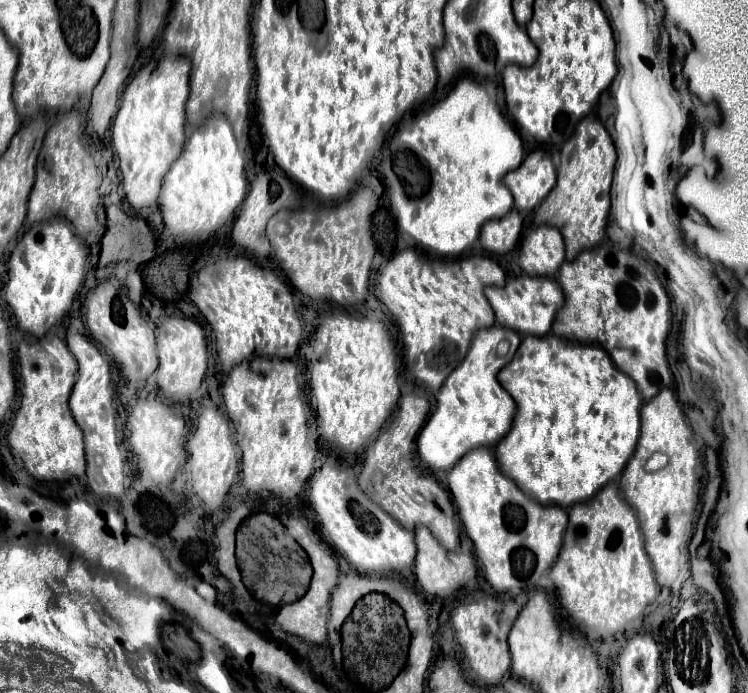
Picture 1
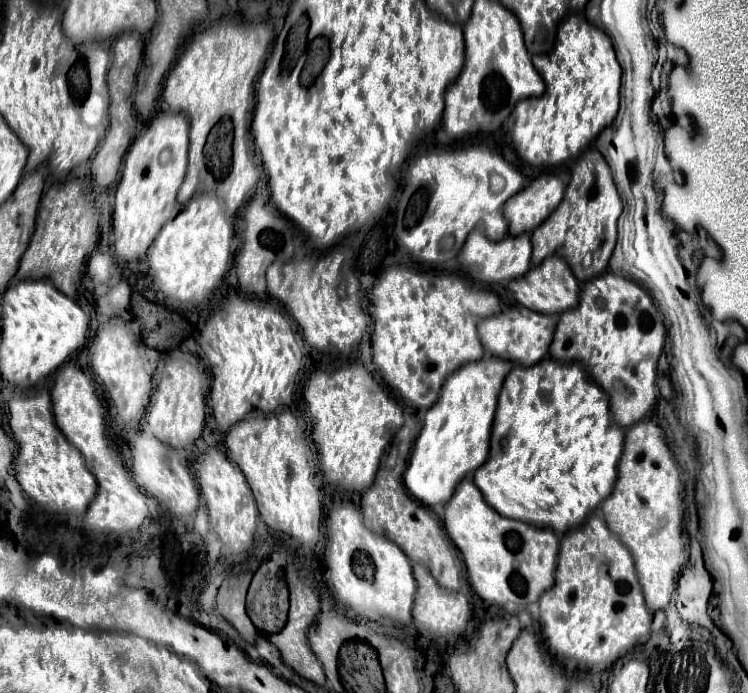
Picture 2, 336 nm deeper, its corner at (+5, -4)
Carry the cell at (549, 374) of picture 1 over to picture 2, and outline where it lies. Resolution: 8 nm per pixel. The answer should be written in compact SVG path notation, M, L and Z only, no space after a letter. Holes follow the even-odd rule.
M550 356L542 360L542 364L534 364L534 368L516 364L506 376L498 396L490 454L486 464L474 472L474 484L478 484L484 500L498 514L564 534L568 528L580 526L612 492L622 444L624 428L614 424L606 392L586 376L586 370L580 364L560 362Z

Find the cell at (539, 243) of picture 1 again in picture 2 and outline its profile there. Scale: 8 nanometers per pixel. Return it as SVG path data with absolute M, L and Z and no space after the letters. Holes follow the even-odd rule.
M548 256L548 260L544 260L540 266L526 272L522 280L510 280L508 286L514 292L514 298L518 300L518 304L542 314L560 314L578 304L578 292L580 292L578 280L570 272L570 266L566 264L566 260L562 260L560 256Z

